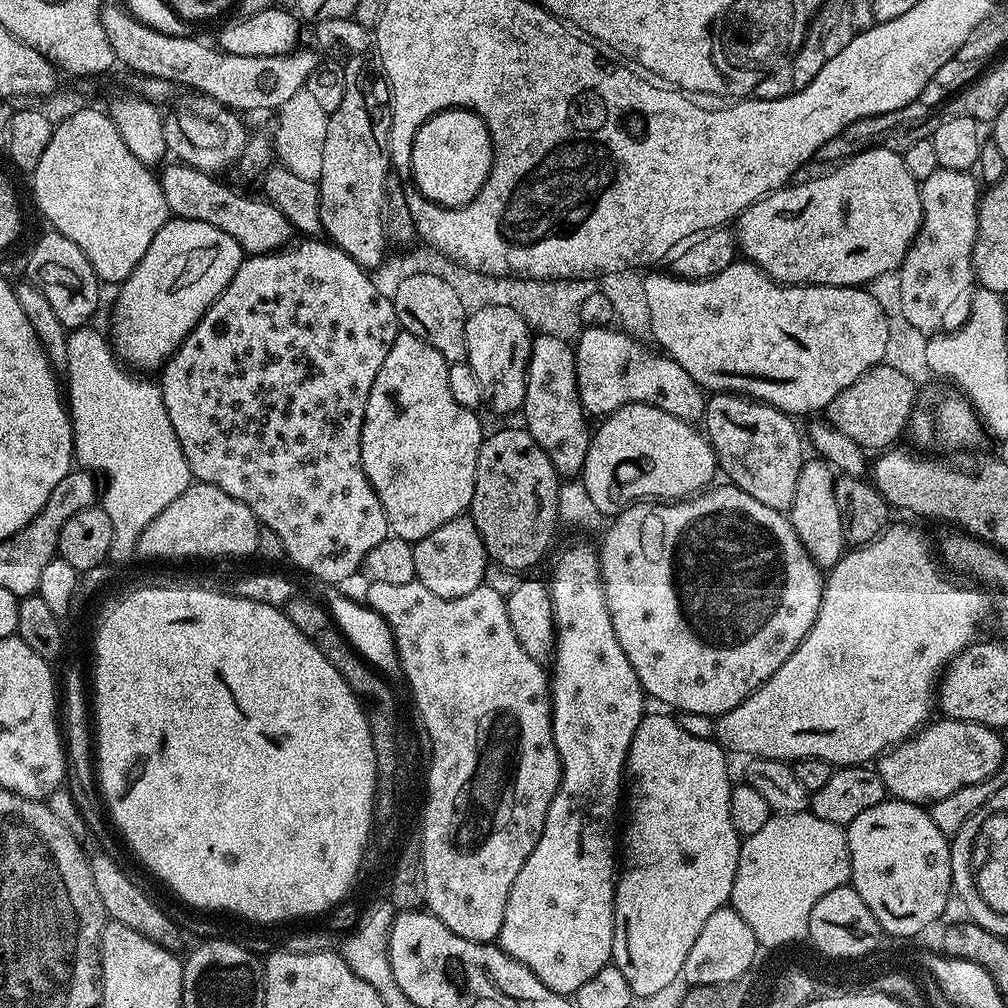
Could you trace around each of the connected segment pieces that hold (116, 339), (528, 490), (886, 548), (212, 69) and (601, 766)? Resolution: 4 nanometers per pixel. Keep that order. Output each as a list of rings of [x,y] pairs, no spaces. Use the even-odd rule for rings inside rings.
[[[170,218],[154,234],[154,242],[150,242],[150,250],[142,254],[142,262],[119,285],[116,296],[116,321],[112,324],[110,344],[117,357],[133,370],[144,374],[152,374],[163,369],[176,348],[194,330],[196,323],[206,314],[206,310],[220,297],[222,290],[230,286],[230,278],[238,270],[238,266],[246,259],[246,253],[230,238],[230,234],[222,234],[218,226],[210,226],[210,222],[194,222]]]
[[[500,428],[497,432],[489,431],[478,450],[478,466],[474,482],[474,498],[470,515],[474,526],[478,526],[478,534],[488,551],[489,561],[500,565],[503,569],[517,574],[523,568],[532,568],[548,552],[552,539],[556,536],[559,521],[559,490],[562,483],[557,476],[550,458],[546,458],[546,450],[534,442],[527,428]]]
[[[889,523],[876,539],[845,551],[840,561],[827,573],[822,602],[818,606],[818,618],[814,618],[814,626],[810,626],[806,638],[800,640],[798,650],[794,650],[794,654],[790,654],[790,658],[786,658],[786,662],[782,662],[782,666],[778,666],[778,670],[774,670],[770,678],[763,680],[745,700],[738,702],[734,710],[715,717],[716,743],[724,749],[725,753],[737,752],[738,755],[744,756],[743,758],[785,762],[818,758],[833,766],[864,766],[883,756],[889,748],[894,748],[908,737],[916,735],[925,724],[929,723],[933,715],[931,712],[932,708],[934,712],[934,697],[937,695],[938,681],[944,669],[963,648],[967,648],[977,639],[976,631],[979,630],[980,623],[987,618],[988,612],[990,616],[990,596],[987,591],[979,587],[967,588],[964,584],[955,584],[954,581],[944,577],[943,571],[945,572],[945,569],[933,545],[931,548],[927,538],[924,537],[923,530],[915,528],[912,524]]]
[[[116,3],[105,5],[100,10],[102,30],[110,38],[117,61],[125,64],[137,77],[168,79],[172,84],[183,86],[193,93],[201,93],[216,99],[223,107],[243,114],[248,110],[266,108],[280,109],[307,85],[308,76],[317,66],[317,53],[297,50],[286,56],[255,56],[246,58],[242,54],[221,52],[219,47],[203,44],[192,34],[171,37],[144,25]]]
[[[572,544],[556,560],[556,569],[550,579],[552,609],[556,619],[556,650],[554,663],[550,668],[550,691],[552,694],[552,737],[560,755],[560,785],[556,797],[550,802],[546,822],[530,858],[518,870],[518,878],[514,878],[514,886],[510,890],[510,898],[506,902],[506,914],[502,922],[502,930],[498,937],[499,947],[511,954],[518,962],[522,962],[550,990],[560,996],[571,997],[582,986],[582,982],[590,982],[598,970],[602,970],[612,959],[612,935],[614,934],[614,898],[616,897],[616,881],[618,879],[618,828],[616,832],[616,811],[620,808],[620,783],[626,780],[628,763],[628,747],[638,730],[640,721],[646,715],[644,700],[646,693],[640,685],[638,674],[634,674],[634,666],[630,666],[630,658],[622,650],[618,638],[614,634],[614,626],[610,622],[610,610],[604,597],[604,581],[600,578],[600,557],[597,549],[588,544]]]

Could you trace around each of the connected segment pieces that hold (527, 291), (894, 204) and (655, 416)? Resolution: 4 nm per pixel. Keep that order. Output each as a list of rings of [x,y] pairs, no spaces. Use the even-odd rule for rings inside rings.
[[[427,246],[413,247],[412,249],[396,252],[394,256],[385,257],[383,263],[371,273],[374,286],[377,287],[378,294],[386,297],[394,297],[398,294],[398,283],[405,278],[410,278],[413,274],[431,274],[442,278],[444,282],[449,283],[457,293],[457,299],[461,300],[462,308],[465,313],[477,312],[485,309],[486,306],[507,306],[510,310],[514,310],[516,314],[520,314],[525,322],[529,324],[531,329],[539,333],[549,333],[552,336],[560,336],[567,340],[575,339],[581,331],[580,310],[584,305],[586,298],[589,296],[591,287],[580,280],[542,280],[542,279],[526,279],[524,277],[508,277],[494,276],[482,274],[480,271],[470,270],[464,264],[457,263],[456,260],[445,256],[436,248]]]
[[[883,146],[868,148],[865,152],[858,153],[849,164],[842,165],[837,172],[828,172],[825,176],[816,176],[813,180],[806,181],[805,184],[795,184],[782,187],[776,192],[769,192],[757,204],[752,204],[746,211],[740,213],[734,231],[739,251],[745,261],[758,265],[777,284],[825,284],[835,288],[868,286],[871,280],[876,280],[879,276],[886,275],[887,272],[895,273],[900,265],[904,263],[910,246],[920,230],[922,198],[920,197],[919,183],[912,177],[910,170],[906,170],[906,162],[901,153]]]
[[[627,404],[603,423],[600,429],[595,429],[582,473],[586,492],[603,514],[609,513],[616,500],[616,480],[628,480],[628,492],[632,498],[659,498],[664,502],[687,498],[713,483],[712,475],[718,472],[716,453],[712,451],[707,435],[689,421],[674,418],[674,414],[666,414],[666,410],[658,410],[649,404]]]

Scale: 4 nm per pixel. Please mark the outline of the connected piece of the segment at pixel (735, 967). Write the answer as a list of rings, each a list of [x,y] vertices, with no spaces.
[[[731,906],[714,910],[710,918],[706,918],[706,926],[698,934],[694,946],[690,946],[690,954],[684,963],[683,979],[689,985],[730,984],[739,975],[757,963],[756,950],[758,943],[755,934],[746,921]]]

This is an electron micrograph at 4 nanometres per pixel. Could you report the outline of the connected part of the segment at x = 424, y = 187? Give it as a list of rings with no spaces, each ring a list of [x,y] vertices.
[[[448,108],[432,115],[415,135],[411,148],[411,179],[428,200],[444,208],[460,208],[484,188],[492,162],[492,135],[484,120],[467,108]]]

